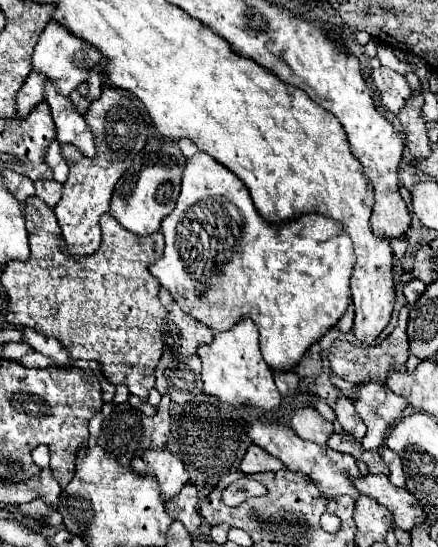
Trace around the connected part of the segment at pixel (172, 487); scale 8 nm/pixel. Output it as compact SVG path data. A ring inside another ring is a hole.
M168 448L146 450L140 458L132 462L132 468L142 474L152 474L160 482L164 500L174 498L188 482L188 472L184 464Z

